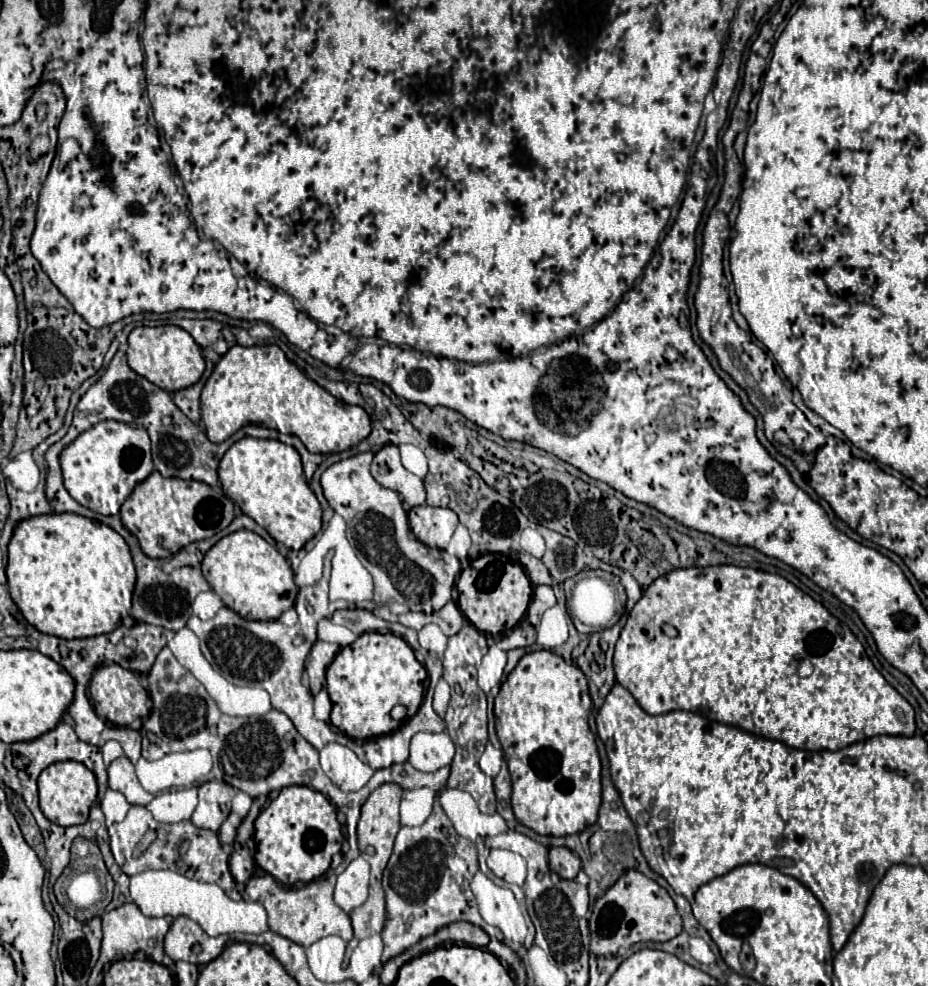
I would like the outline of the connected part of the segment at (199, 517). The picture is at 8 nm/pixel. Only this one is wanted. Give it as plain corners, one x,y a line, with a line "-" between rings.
152,471
122,503
120,517
126,529
138,537
148,557
170,557
188,543
208,539
228,527
234,519
234,503
220,489
200,481
162,477
158,471

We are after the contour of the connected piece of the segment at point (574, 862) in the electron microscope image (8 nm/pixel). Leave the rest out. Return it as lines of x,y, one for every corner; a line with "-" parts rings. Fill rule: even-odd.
550,847
550,869
556,871
564,879
574,879
580,871
580,859
566,847

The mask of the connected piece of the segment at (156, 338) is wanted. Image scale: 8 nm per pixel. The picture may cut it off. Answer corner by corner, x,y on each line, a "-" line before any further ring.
160,325
160,327
136,327
128,335
128,365
160,389
170,393
186,389
200,381
204,373
204,357
200,345
192,339
188,331
176,325

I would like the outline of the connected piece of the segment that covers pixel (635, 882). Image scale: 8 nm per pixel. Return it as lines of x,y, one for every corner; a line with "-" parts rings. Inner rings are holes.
628,869
592,907
592,915
590,915
590,951
596,955
610,955
616,953
620,947
632,947
634,943
640,941
668,941
674,939
676,935
682,933
682,919
676,911
676,905
672,901
672,897
668,895
666,889
662,889
654,879
646,877
644,873
636,871
636,869

